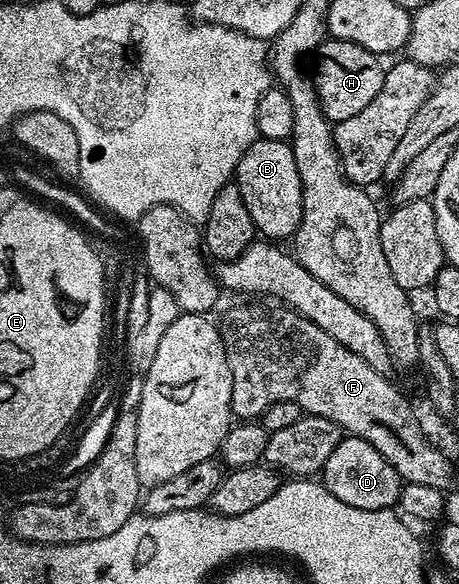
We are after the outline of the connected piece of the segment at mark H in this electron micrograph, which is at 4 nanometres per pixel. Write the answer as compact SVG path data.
M330 38L318 47L317 58L318 63L315 64L314 70L312 69L312 81L324 116L330 123L337 124L348 120L348 116L356 116L356 112L368 108L368 104L372 104L372 100L376 100L376 96L381 92L386 70L379 55L351 42Z

